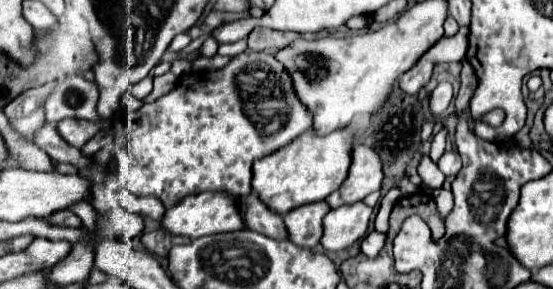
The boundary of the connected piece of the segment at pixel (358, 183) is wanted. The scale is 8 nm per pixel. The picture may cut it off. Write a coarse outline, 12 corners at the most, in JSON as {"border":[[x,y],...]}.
{"border":[[354,146],[348,176],[326,198],[330,208],[354,204],[380,190],[376,152]]}

